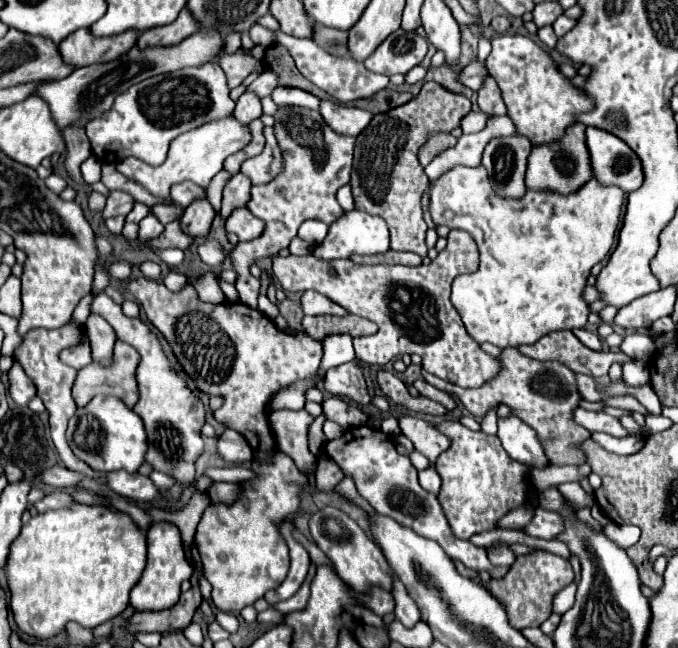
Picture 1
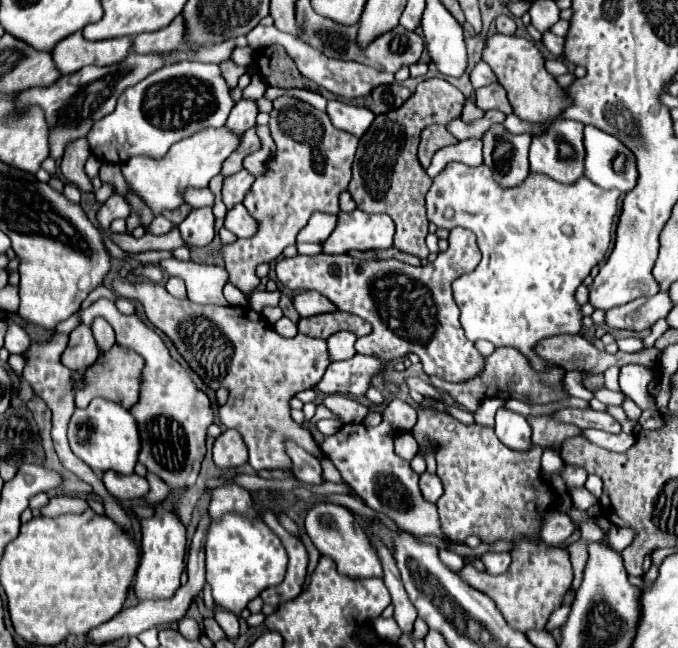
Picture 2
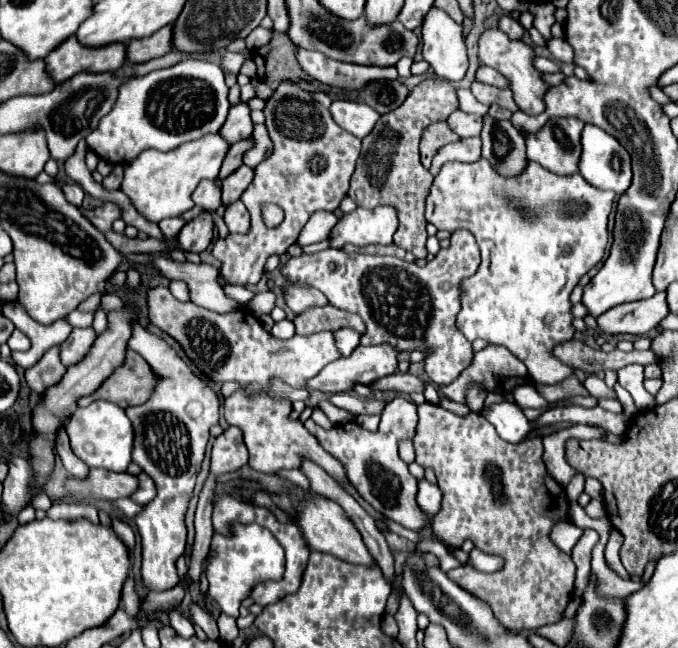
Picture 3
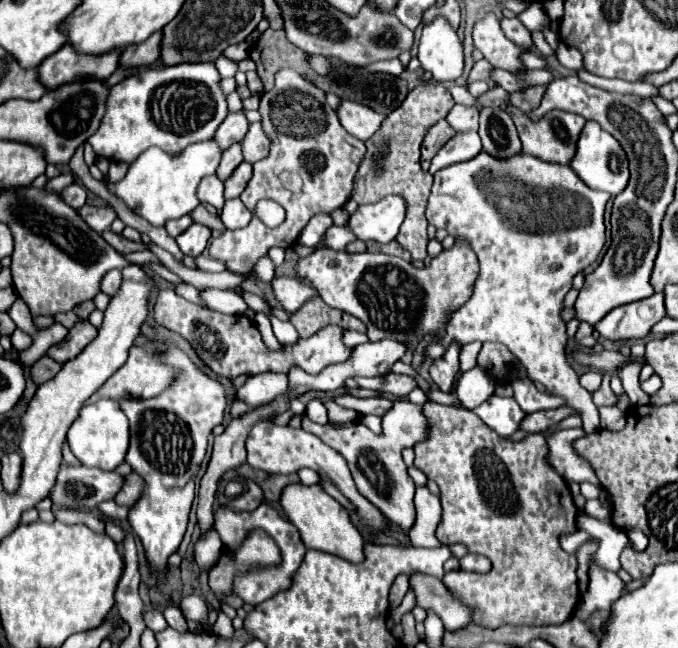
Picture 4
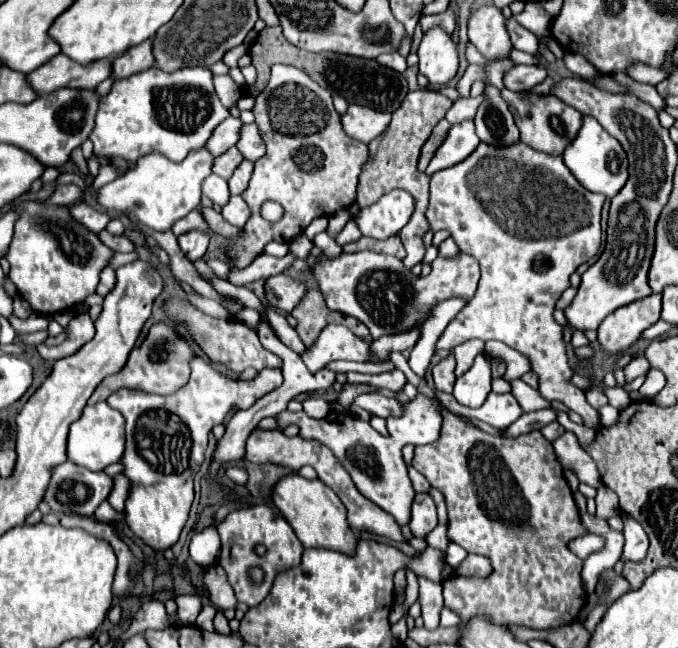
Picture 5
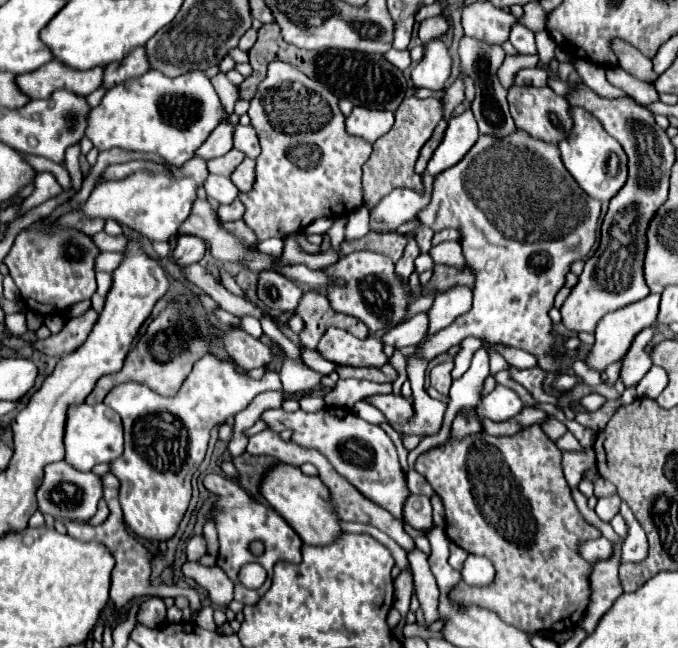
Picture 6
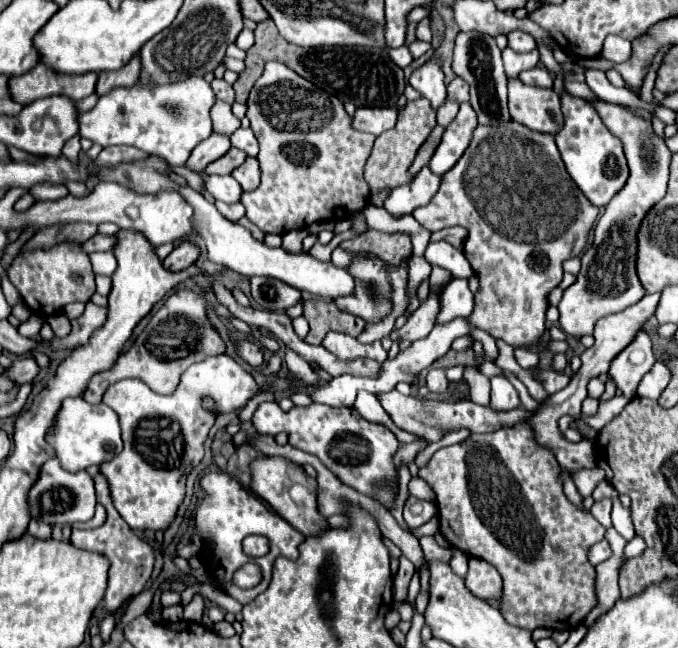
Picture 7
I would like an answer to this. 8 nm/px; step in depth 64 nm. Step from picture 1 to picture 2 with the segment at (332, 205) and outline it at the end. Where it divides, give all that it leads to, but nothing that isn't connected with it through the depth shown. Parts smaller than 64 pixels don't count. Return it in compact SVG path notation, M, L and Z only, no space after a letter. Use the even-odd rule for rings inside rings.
M288 94L278 96L272 104L274 108L268 126L276 142L276 156L270 160L268 172L254 180L242 202L258 222L258 232L250 238L238 238L232 244L224 244L220 250L228 282L238 286L246 296L250 296L260 284L256 268L282 256L284 248L296 242L298 232L306 226L312 212L340 212L338 198L348 188L358 148L358 138L334 128L326 112L320 112Z

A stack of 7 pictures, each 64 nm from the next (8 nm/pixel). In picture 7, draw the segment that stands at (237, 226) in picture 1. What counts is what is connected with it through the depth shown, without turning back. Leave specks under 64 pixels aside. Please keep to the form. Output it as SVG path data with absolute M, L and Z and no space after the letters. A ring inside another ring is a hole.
M216 202L216 208L220 210L220 214L224 216L224 218L228 218L228 220L232 220L232 222L236 222L236 220L240 220L244 214L246 214L246 210L244 210L244 206L240 204L240 202L236 202L236 204L226 204L226 202Z

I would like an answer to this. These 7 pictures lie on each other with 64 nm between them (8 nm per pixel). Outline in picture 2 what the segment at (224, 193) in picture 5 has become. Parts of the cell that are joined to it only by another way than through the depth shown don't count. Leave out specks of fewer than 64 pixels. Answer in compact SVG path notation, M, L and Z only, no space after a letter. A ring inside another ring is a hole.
M188 188L184 194L186 204L194 206L194 208L204 208L204 206L214 206L214 194L210 192L210 188Z

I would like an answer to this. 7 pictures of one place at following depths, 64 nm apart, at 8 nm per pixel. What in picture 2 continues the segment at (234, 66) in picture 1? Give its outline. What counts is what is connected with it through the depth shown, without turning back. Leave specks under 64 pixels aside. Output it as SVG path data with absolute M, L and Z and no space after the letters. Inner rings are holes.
M230 60L222 62L222 64L220 64L220 70L222 70L224 80L226 80L226 84L228 84L230 88L234 88L234 86L238 84L238 78L246 72L246 68L238 68L238 66L236 66L236 64L232 64Z

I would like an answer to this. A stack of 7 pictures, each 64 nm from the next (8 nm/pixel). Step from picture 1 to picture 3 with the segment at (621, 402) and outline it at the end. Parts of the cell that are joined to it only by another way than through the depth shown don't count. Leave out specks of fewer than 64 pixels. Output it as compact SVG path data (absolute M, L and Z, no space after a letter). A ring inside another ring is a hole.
M596 374L586 376L586 380L584 380L582 384L584 384L584 388L590 392L590 396L594 396L594 398L600 398L600 396L616 396L614 390L610 390L610 388L604 384L604 380L600 380Z

